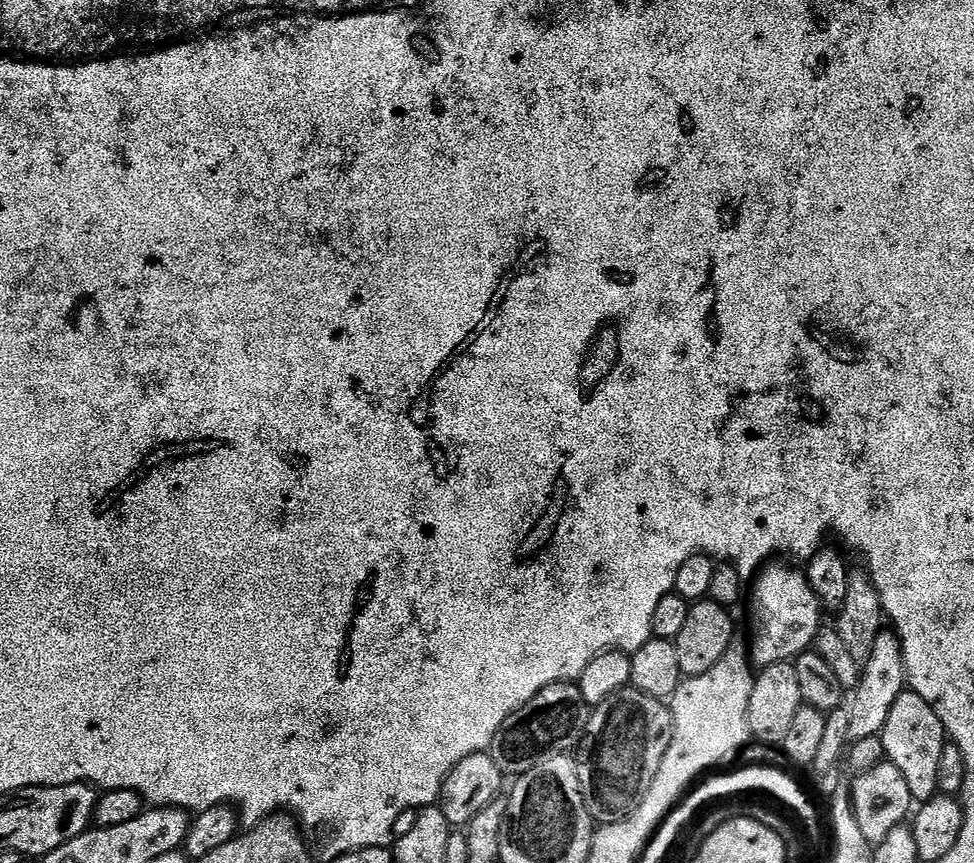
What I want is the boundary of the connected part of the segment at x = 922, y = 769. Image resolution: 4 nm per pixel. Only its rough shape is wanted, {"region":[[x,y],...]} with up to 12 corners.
{"region":[[905,690],[886,718],[887,763],[913,801],[937,795],[946,733],[932,705]]}

